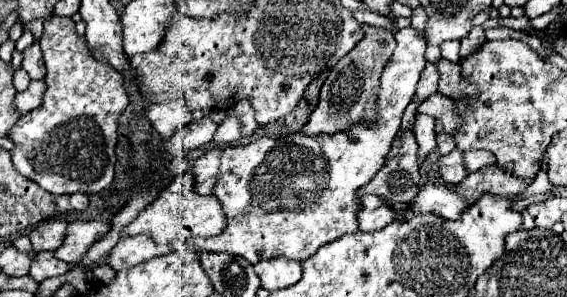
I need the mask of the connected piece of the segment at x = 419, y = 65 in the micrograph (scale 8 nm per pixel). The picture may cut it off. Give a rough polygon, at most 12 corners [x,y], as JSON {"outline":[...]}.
{"outline":[[394,33],[374,121],[228,145],[216,237],[186,249],[306,261],[358,231],[426,65]]}

